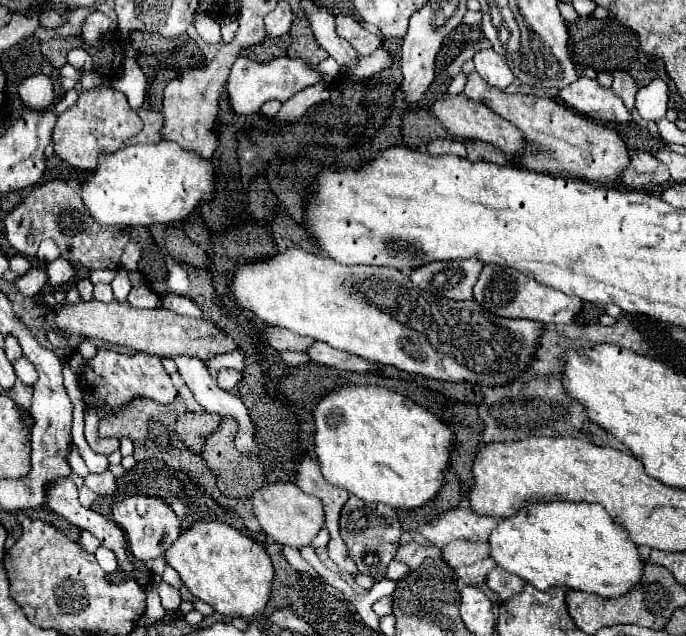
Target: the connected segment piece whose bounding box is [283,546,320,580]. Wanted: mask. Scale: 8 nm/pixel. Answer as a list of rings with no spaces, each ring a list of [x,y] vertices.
[[[283,546],[283,556],[294,569],[297,569],[297,571],[308,574],[315,580],[320,578],[318,572],[303,559],[297,548]]]

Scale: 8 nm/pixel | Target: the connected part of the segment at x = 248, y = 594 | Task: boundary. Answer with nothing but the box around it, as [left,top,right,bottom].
[165,523,273,617]

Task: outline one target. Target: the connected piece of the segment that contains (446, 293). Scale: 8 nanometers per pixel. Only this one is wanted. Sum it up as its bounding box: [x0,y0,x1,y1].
[411,259,483,299]

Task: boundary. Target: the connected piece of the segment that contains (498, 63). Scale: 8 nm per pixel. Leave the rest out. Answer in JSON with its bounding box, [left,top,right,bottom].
[473,49,515,89]

